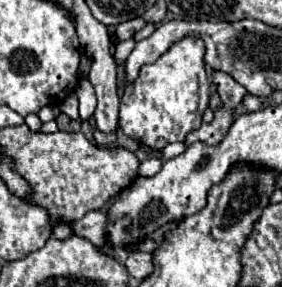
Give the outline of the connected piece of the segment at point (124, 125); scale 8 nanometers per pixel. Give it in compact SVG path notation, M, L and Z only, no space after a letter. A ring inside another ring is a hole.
M184 38L174 42L154 64L144 64L138 78L126 84L120 100L120 128L126 136L162 150L164 144L182 142L190 130L202 124L208 98L204 44L196 38Z

